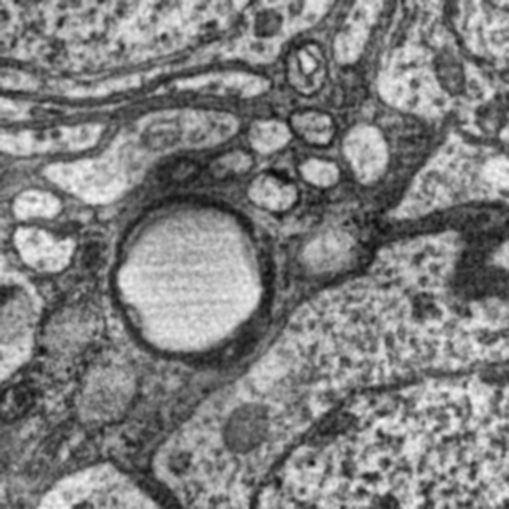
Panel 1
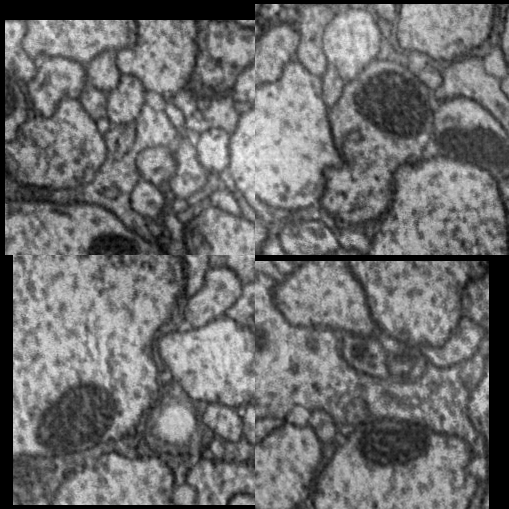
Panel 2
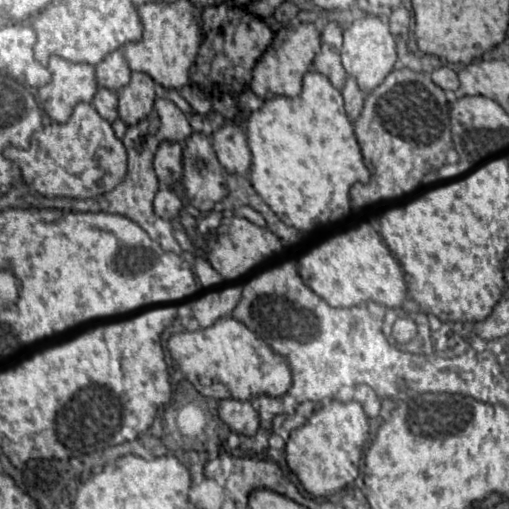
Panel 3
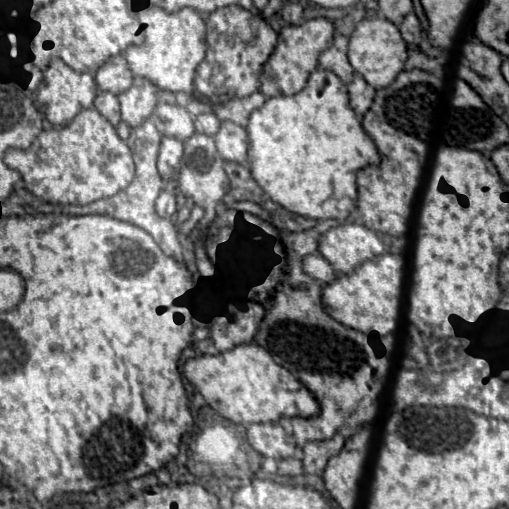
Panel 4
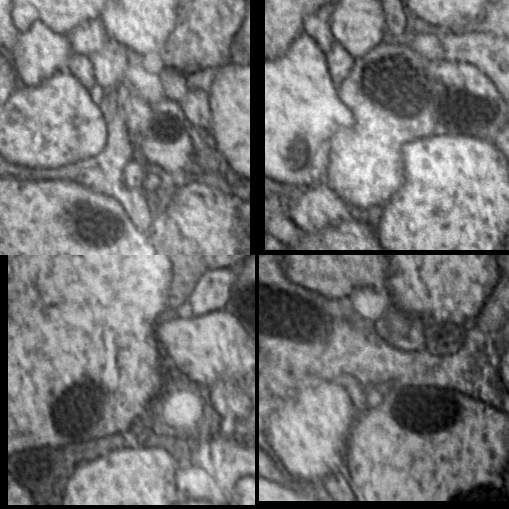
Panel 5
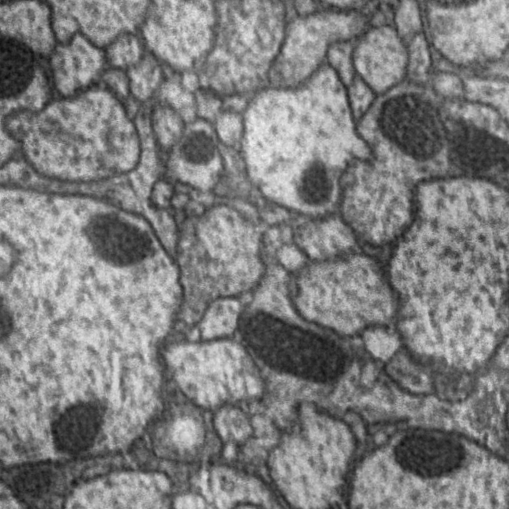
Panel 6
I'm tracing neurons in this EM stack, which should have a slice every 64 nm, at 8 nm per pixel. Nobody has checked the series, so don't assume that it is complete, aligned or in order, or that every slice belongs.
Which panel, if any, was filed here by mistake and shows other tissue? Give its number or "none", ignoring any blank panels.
1

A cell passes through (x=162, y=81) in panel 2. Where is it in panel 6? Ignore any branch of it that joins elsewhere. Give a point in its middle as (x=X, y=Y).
(x=179, y=31)

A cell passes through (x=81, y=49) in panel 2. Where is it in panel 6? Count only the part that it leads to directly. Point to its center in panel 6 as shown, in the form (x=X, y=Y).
(x=102, y=0)

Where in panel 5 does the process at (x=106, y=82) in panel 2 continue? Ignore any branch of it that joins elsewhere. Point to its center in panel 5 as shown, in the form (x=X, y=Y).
(x=90, y=38)

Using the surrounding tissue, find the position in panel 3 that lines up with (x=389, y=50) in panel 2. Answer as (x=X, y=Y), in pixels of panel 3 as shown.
(x=409, y=57)

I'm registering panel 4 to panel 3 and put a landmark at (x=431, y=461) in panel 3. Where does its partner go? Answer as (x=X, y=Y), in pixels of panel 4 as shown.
(x=433, y=476)

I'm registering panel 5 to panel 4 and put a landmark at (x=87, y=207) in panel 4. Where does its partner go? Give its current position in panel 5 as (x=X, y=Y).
(x=57, y=170)

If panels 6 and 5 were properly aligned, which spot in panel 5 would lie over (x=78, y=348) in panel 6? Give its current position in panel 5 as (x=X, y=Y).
(x=70, y=329)

